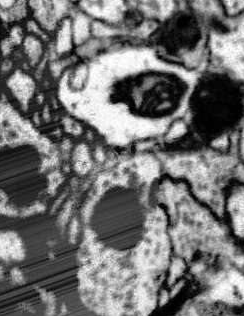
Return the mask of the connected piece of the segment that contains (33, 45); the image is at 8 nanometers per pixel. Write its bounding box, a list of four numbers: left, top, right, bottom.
[21,34,43,70]

